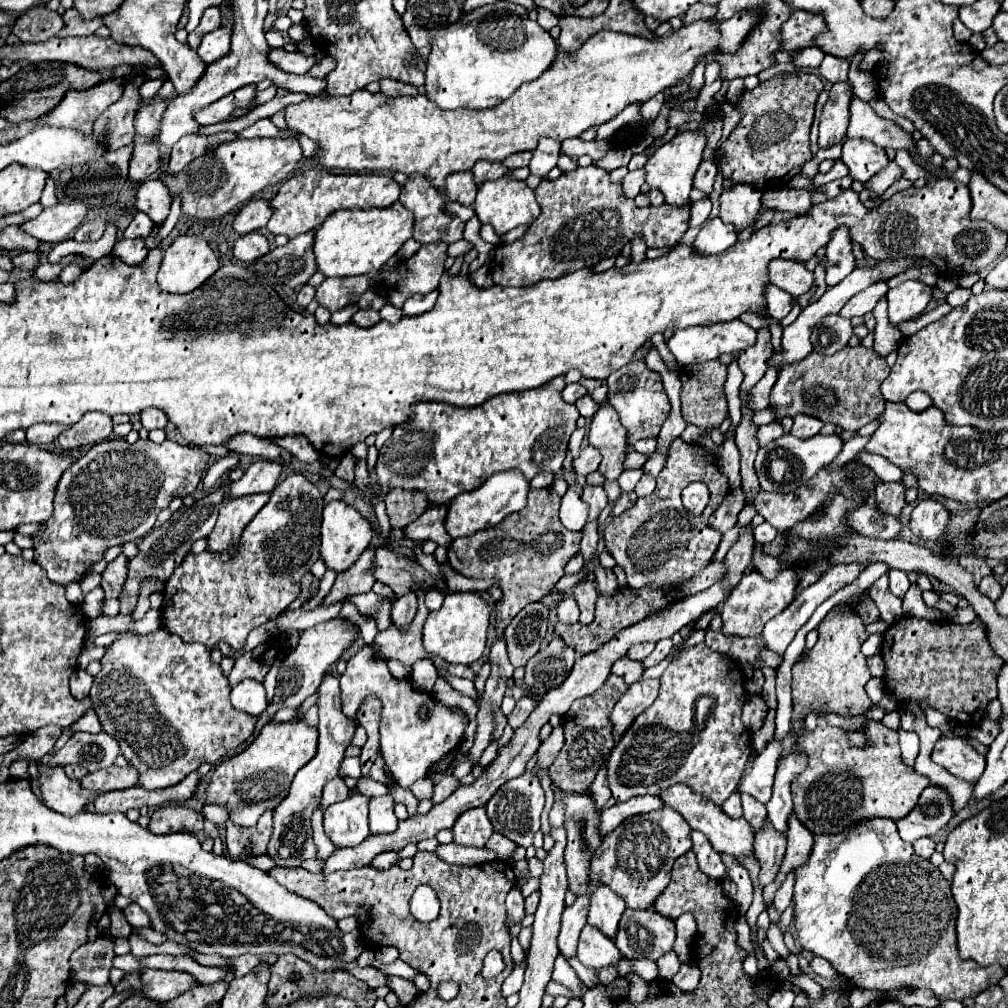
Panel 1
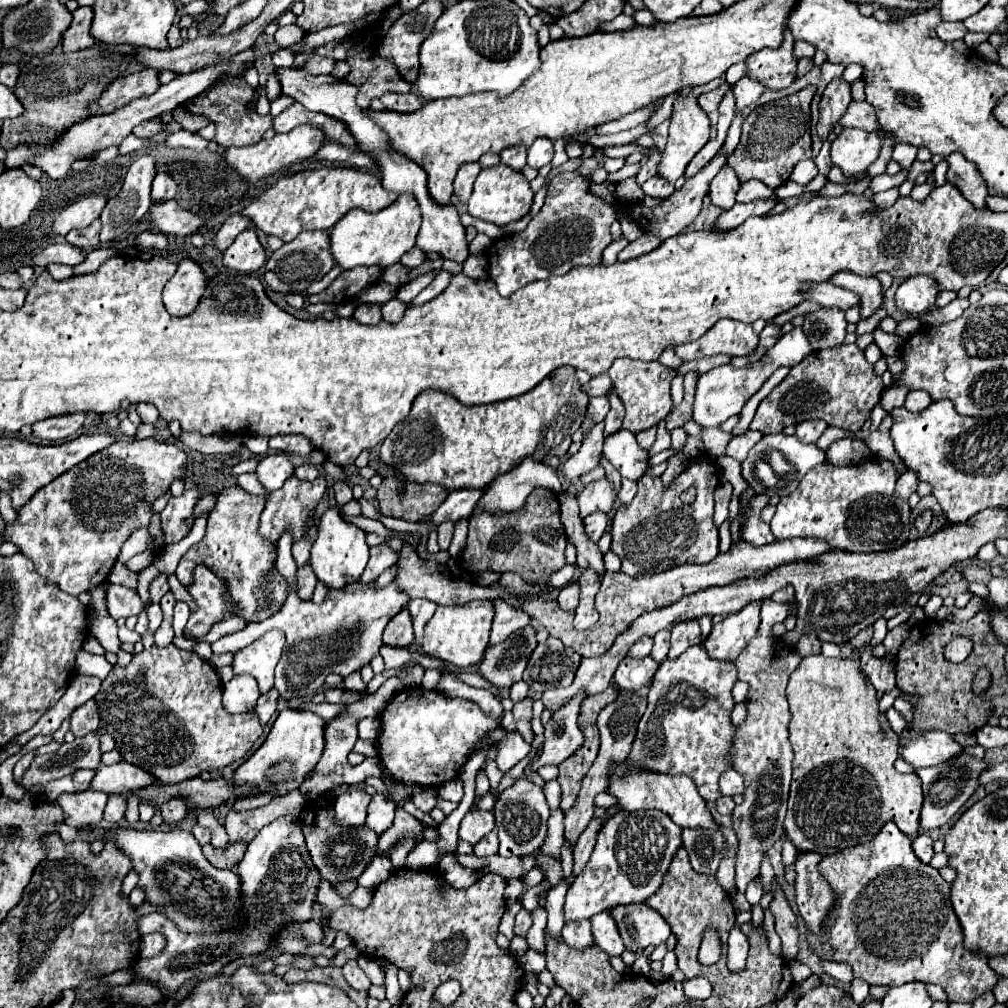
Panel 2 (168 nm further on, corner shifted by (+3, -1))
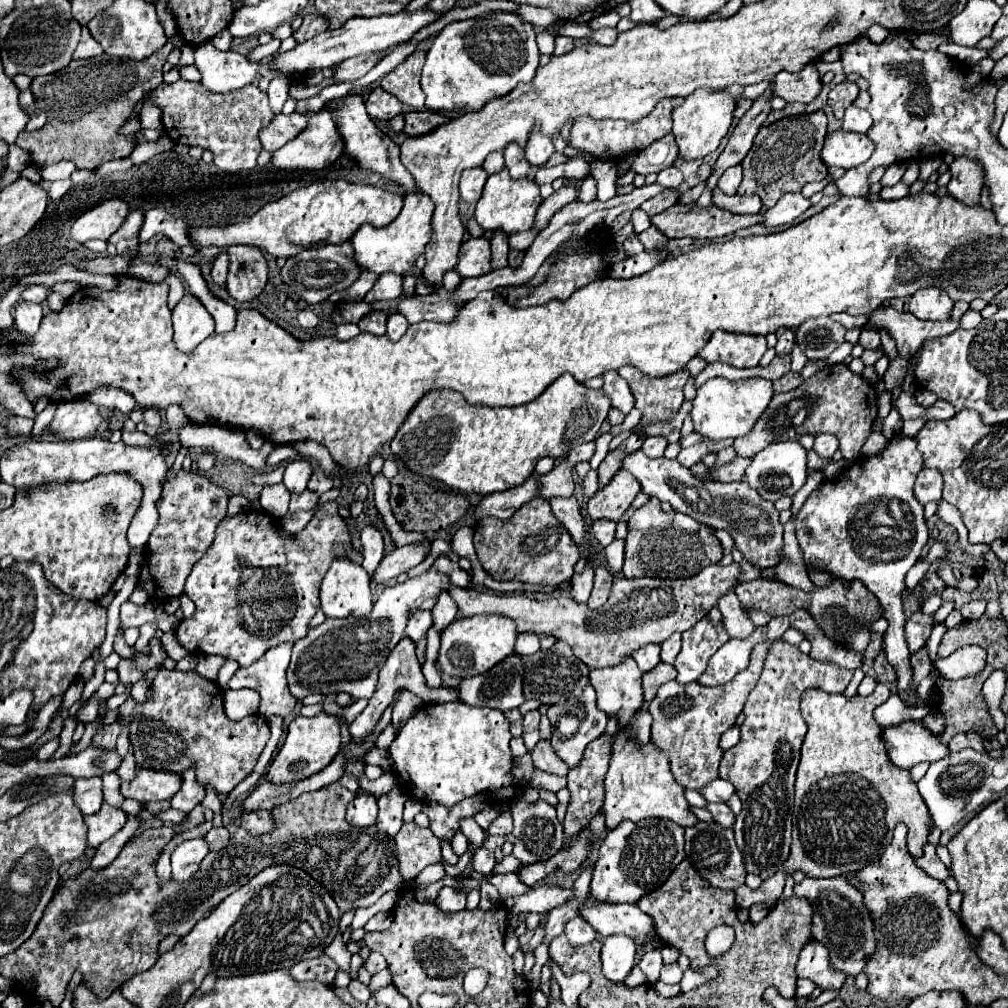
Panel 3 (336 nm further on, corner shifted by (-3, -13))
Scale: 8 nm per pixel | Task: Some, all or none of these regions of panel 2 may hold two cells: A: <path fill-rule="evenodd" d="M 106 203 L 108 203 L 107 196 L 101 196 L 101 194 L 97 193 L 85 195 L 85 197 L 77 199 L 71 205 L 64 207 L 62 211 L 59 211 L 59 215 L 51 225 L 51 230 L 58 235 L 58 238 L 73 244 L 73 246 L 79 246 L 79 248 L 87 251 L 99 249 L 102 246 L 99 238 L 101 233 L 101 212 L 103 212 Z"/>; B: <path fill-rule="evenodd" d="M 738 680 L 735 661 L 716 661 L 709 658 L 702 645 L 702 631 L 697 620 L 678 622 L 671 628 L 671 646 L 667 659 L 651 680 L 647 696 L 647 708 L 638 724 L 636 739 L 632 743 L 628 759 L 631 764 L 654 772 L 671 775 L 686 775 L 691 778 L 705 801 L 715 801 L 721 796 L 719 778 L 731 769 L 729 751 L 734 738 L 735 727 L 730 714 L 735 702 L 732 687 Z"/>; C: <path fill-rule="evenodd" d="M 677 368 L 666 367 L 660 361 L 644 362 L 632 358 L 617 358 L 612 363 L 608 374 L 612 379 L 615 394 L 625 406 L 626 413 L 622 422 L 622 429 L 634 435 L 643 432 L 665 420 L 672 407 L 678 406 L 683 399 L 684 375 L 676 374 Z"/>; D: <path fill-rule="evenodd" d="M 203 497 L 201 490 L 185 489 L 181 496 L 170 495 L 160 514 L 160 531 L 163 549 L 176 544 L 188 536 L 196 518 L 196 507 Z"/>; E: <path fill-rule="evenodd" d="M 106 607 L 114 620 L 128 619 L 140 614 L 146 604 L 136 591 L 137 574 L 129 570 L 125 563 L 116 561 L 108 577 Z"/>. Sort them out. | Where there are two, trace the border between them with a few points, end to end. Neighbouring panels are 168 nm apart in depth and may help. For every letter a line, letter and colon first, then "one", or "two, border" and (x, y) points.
A: two, border (100, 219), (96, 218), (85, 227), (71, 229), (62, 238)
B: two, border (701, 644), (691, 645), (677, 658), (667, 659)
C: two, border (676, 374), (670, 382), (670, 396), (673, 406)
D: one
E: two, border (109, 583), (116, 582), (135, 589)

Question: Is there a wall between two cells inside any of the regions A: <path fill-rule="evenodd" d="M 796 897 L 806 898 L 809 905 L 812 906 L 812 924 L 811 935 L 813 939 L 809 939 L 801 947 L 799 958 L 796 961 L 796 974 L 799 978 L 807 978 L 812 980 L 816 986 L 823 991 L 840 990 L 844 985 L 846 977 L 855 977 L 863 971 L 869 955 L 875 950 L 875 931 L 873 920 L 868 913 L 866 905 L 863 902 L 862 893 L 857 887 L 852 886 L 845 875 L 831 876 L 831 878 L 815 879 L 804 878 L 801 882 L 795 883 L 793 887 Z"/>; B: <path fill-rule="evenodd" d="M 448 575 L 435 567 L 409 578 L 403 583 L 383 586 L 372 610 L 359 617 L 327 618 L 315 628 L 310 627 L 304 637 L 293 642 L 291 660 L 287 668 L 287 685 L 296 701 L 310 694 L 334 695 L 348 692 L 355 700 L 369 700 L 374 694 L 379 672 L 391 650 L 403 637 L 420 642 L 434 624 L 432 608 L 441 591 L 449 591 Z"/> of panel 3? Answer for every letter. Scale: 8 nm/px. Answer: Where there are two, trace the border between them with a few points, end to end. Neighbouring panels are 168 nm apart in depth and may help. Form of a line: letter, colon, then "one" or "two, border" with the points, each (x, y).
A: two, border (813, 939), (818, 940), (827, 950), (828, 963), (831, 967), (847, 976)
B: two, border (430, 611), (424, 609), (415, 610), (408, 618), (404, 629), (405, 635)

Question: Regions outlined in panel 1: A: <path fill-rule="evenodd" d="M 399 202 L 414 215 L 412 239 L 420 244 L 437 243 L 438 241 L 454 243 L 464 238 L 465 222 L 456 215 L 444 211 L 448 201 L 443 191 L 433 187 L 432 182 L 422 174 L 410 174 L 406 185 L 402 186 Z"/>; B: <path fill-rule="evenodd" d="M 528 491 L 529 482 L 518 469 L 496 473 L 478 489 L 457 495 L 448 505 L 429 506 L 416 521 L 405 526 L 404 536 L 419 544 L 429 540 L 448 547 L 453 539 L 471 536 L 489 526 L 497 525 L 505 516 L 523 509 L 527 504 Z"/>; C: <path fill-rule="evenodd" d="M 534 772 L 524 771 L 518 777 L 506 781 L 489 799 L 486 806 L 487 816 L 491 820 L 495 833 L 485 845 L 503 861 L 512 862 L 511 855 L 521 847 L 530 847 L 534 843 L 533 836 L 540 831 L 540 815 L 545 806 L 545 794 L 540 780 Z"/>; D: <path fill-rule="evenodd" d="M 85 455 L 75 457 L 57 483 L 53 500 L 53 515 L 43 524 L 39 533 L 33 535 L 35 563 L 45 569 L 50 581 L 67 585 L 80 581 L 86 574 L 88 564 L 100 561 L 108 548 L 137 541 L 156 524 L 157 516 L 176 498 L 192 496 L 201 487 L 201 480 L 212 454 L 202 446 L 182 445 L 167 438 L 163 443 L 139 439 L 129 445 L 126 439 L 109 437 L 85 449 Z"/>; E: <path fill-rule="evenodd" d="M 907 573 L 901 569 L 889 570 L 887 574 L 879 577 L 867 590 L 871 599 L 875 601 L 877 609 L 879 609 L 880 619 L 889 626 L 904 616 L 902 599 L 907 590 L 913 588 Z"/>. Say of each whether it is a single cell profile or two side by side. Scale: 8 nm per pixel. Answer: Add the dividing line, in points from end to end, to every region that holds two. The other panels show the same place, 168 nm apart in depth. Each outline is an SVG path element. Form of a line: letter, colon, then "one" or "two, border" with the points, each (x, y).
A: one
B: two, border (448, 505), (443, 526), (452, 539)
C: two, border (495, 832), (500, 832), (517, 845)
D: one
E: two, border (887, 574), (888, 588), (901, 600)

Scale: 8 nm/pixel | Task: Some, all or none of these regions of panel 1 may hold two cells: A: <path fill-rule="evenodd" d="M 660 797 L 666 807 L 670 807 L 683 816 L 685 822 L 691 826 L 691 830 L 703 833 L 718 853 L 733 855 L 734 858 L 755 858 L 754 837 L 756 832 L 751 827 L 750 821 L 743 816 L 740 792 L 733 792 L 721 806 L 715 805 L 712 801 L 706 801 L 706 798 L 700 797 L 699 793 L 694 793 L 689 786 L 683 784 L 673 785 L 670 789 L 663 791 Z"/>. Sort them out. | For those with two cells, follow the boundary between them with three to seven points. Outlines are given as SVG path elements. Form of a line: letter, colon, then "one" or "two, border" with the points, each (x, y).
A: two, border (720, 806), (730, 816), (735, 818), (744, 816)

